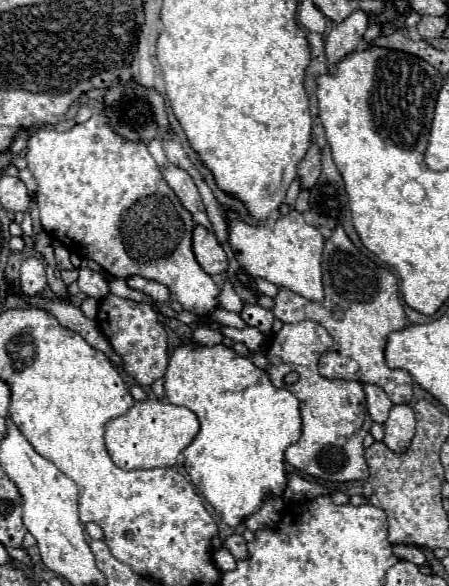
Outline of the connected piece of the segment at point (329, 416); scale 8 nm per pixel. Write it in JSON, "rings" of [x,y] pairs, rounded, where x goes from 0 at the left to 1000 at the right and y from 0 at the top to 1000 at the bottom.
{"rings":[[[677,546],[664,553],[633,553],[619,570],[610,570],[606,587],[592,601],[597,608],[597,642],[615,662],[646,666],[668,683],[668,703],[673,703],[673,744],[664,754],[646,758],[637,765],[637,788],[650,792],[659,802],[673,802],[699,816],[713,816],[719,823],[780,823],[813,821],[824,805],[820,792],[811,785],[811,761],[806,751],[824,737],[829,713],[815,700],[815,672],[806,652],[780,652],[780,648],[731,648],[708,638],[708,611],[731,597],[739,587],[739,577],[731,563],[695,546]]]}

